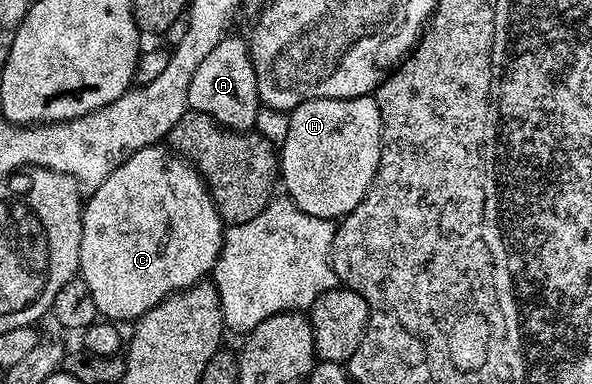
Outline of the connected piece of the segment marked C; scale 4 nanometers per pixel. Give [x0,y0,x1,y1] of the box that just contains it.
[79,144,225,323]

